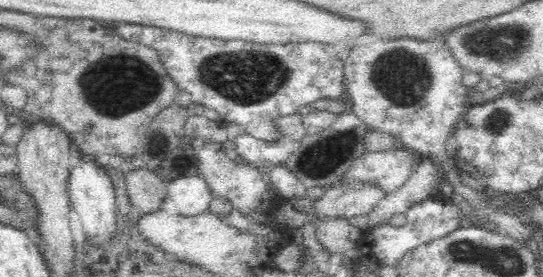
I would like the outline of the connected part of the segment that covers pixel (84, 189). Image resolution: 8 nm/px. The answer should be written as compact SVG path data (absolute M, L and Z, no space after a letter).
M81 159L77 163L77 167L73 167L69 171L67 193L69 193L69 201L75 207L75 213L79 215L79 219L83 223L87 241L97 245L115 233L115 187L107 175L107 167L99 165L97 161Z

